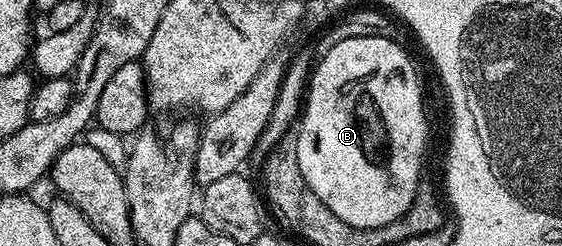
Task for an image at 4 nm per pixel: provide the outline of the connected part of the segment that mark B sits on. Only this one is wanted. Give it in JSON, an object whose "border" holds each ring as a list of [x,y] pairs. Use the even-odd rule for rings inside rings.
{"border":[[[359,35],[350,37],[346,41],[338,41],[328,51],[319,56],[320,64],[315,64],[310,75],[310,82],[306,87],[306,102],[302,107],[302,114],[298,119],[298,169],[302,169],[302,177],[306,177],[306,185],[314,189],[314,193],[334,213],[334,217],[342,217],[346,225],[354,225],[358,229],[378,229],[390,225],[401,219],[410,209],[417,191],[422,186],[420,180],[420,166],[424,163],[424,142],[428,139],[428,119],[424,116],[424,95],[420,92],[420,79],[416,76],[416,67],[412,59],[403,51],[401,44],[386,37],[374,35]]]}

